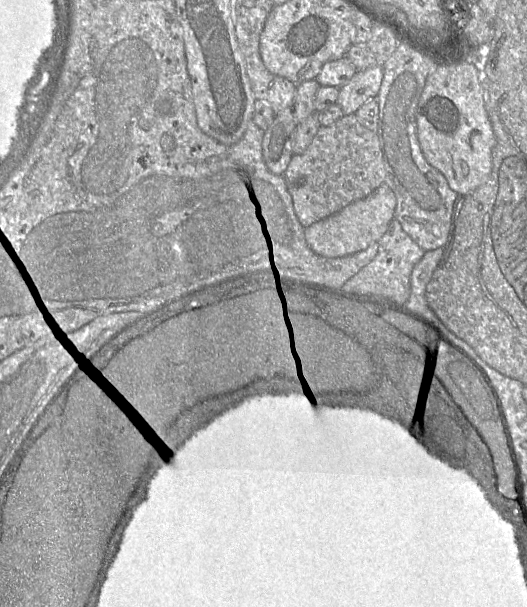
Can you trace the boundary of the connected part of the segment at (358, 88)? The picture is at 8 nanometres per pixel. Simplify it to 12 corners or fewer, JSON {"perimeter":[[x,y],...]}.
{"perimeter":[[383,66],[360,70],[342,86],[337,104],[355,114],[376,99]]}

